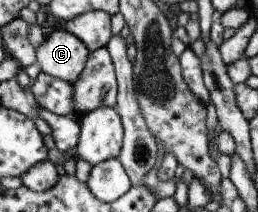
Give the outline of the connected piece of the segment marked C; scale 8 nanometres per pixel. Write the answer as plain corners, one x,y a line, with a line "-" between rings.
56,30
34,50
40,72
74,83
85,66
89,51
70,32

